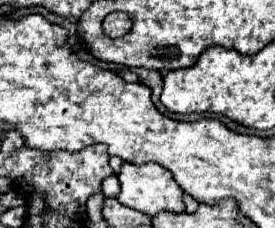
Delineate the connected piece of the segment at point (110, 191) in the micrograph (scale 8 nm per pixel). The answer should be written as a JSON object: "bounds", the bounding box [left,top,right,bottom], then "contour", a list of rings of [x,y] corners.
{"bounds":[102,175,120,197],"contour":[[[110,175],[102,181],[102,193],[106,197],[116,197],[116,193],[120,191],[120,183],[118,183],[118,177],[116,175]]]}

